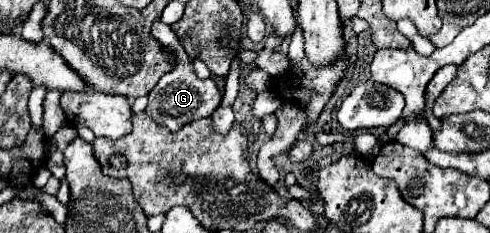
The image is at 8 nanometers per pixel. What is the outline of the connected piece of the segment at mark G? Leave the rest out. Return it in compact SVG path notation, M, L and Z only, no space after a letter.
M154 21L152 33L154 33L156 41L160 41L164 47L174 49L178 53L180 61L178 61L178 65L170 73L162 75L158 85L150 91L150 101L148 101L146 113L150 113L150 117L154 117L154 121L158 121L158 125L162 125L162 127L166 127L170 131L178 131L178 129L182 129L182 125L186 125L190 121L198 121L198 119L210 117L212 111L218 109L220 99L222 99L222 93L218 91L216 83L212 79L204 79L202 81L202 79L198 79L194 75L192 65L190 65L190 57L186 55L186 51L178 43L178 37L170 29L170 25L166 25L162 21Z

